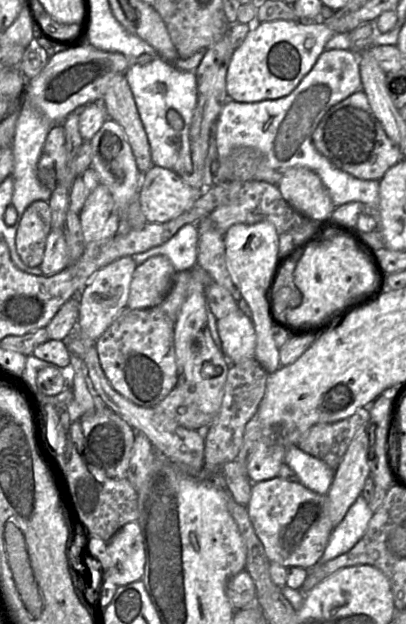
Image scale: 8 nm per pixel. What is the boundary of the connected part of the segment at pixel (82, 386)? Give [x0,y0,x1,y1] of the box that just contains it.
[67,354,95,422]

